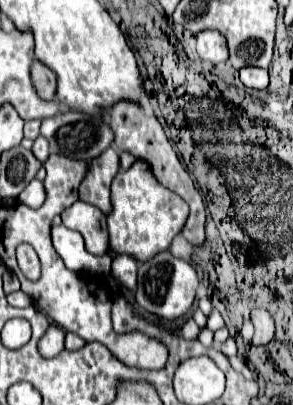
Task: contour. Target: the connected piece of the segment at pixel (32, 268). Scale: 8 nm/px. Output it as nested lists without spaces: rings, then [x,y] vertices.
[[[20,244],[16,248],[16,260],[18,260],[18,266],[20,266],[20,270],[24,272],[26,278],[36,280],[40,276],[40,260],[38,260],[38,256],[36,256],[32,246]]]

